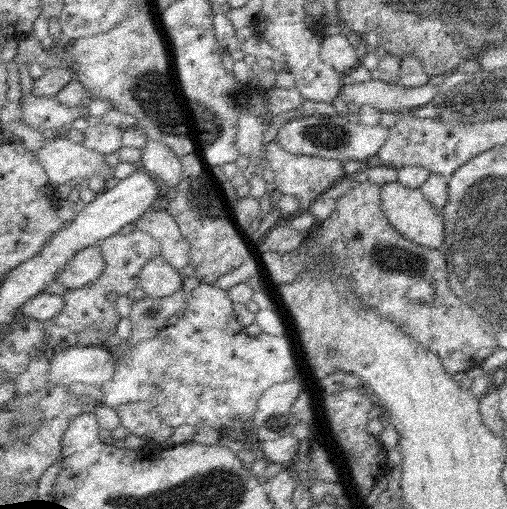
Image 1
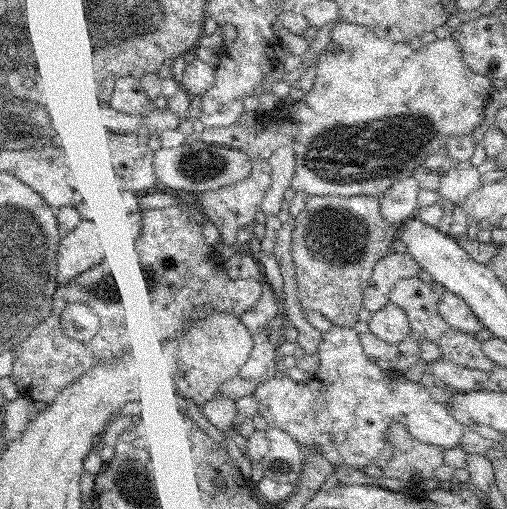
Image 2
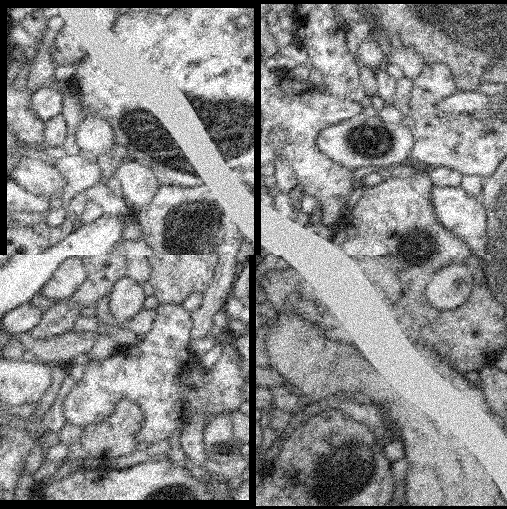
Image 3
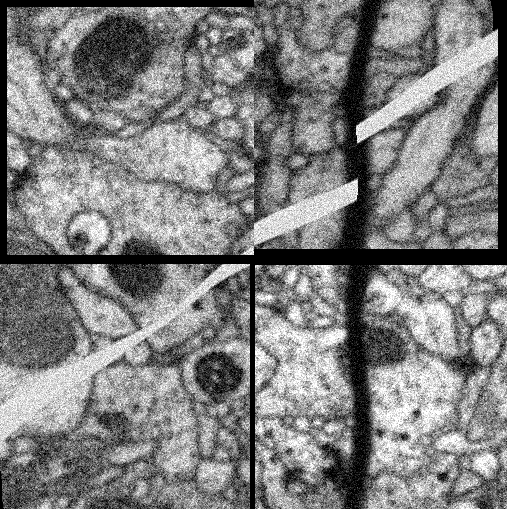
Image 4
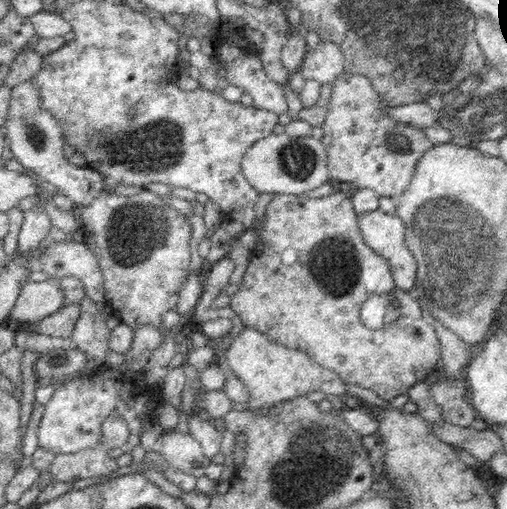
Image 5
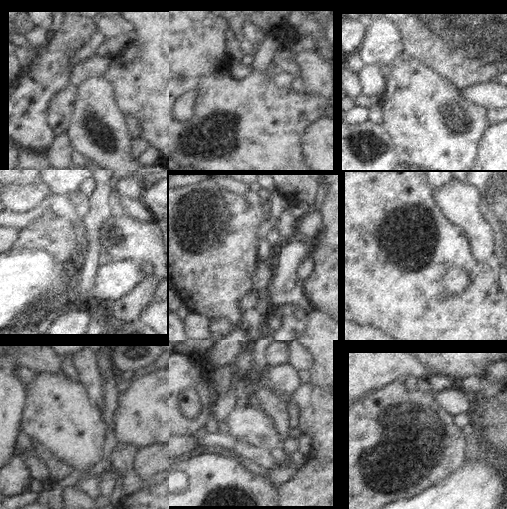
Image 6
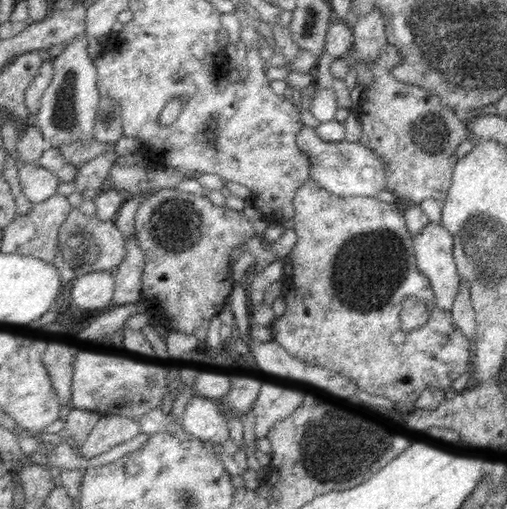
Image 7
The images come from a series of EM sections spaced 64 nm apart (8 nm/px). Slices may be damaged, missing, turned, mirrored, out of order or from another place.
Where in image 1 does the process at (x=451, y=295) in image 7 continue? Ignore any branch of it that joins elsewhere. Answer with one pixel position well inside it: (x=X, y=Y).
(x=407, y=210)

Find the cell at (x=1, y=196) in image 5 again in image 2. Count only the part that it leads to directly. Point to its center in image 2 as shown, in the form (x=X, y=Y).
(x=454, y=185)

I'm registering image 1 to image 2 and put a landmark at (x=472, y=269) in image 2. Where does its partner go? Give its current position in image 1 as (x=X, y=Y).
(x=75, y=223)

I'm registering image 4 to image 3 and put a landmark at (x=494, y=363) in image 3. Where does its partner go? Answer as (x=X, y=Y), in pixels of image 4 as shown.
(x=15, y=172)

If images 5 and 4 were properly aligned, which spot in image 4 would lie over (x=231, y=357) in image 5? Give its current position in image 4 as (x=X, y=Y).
(x=219, y=154)

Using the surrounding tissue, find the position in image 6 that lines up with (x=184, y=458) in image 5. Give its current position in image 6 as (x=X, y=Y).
(x=259, y=433)

